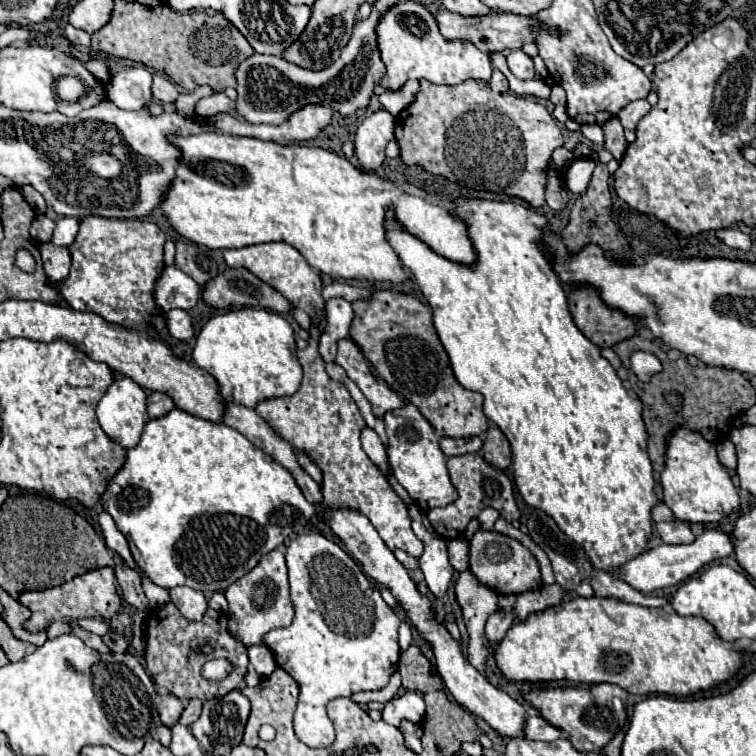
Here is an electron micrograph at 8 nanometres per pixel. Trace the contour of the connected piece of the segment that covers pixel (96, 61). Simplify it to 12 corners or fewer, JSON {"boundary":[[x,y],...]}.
{"boundary":[[91,58],[87,70],[103,86],[109,84],[111,72],[105,60]]}

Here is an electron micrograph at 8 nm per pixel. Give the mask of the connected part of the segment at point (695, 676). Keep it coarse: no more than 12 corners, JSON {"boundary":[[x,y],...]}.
{"boundary":[[575,596],[493,650],[511,682],[689,696],[745,654],[699,616]]}

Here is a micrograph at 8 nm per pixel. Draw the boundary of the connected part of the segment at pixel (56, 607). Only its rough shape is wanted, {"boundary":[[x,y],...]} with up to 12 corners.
{"boundary":[[113,568],[23,592],[31,632],[61,618],[111,619],[121,607]]}

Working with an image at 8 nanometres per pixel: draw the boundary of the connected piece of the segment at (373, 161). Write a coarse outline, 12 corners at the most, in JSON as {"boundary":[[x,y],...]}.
{"boundary":[[387,110],[355,132],[355,168],[375,174],[385,162],[395,118]]}

